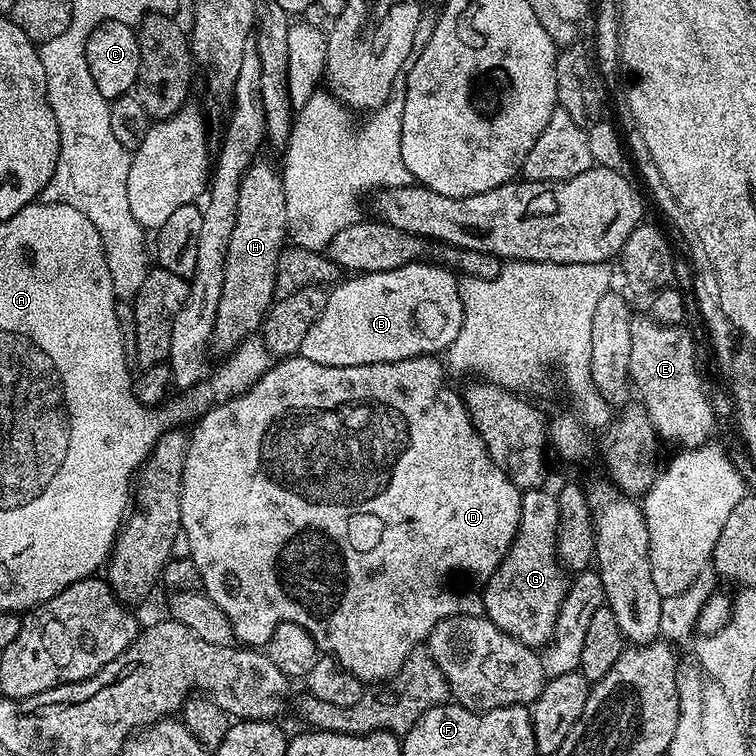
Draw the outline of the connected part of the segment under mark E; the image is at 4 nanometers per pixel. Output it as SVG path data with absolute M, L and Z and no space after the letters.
M644 314L644 316L637 315L635 319L633 319L632 325L630 326L631 349L629 374L635 391L640 391L641 401L639 400L639 403L642 405L644 411L647 412L648 417L654 426L654 430L656 431L657 437L659 437L661 441L669 440L672 444L680 444L678 446L681 449L697 448L700 445L707 445L709 441L713 439L711 438L712 431L716 428L716 416L712 413L712 404L708 401L707 394L704 393L704 380L700 377L699 366L696 365L696 344L692 341L692 336L686 329L687 327L677 326L674 324L659 324L657 320L652 319L651 315L648 314Z

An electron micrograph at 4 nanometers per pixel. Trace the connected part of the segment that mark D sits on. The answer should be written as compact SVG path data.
M299 354L281 359L273 363L268 372L251 388L241 393L240 396L232 400L219 404L217 408L212 408L205 416L201 416L195 421L188 437L188 453L186 454L186 466L182 470L182 518L180 519L180 530L182 535L188 539L188 556L192 558L194 564L201 571L202 591L213 600L215 606L226 614L230 620L230 626L235 639L244 646L266 646L271 635L274 634L275 627L279 623L292 622L302 626L310 634L319 651L327 654L340 665L344 671L354 674L361 682L383 682L395 672L400 671L402 662L414 651L427 641L428 636L442 622L451 616L462 616L465 614L476 614L482 608L482 593L488 579L494 574L494 570L502 562L504 555L510 550L514 542L514 534L518 530L520 521L520 498L521 489L516 487L510 478L497 466L490 458L482 438L476 433L476 427L472 425L471 418L468 417L468 410L459 391L456 392L448 385L448 380L444 377L446 368L443 363L438 362L435 355L418 356L406 358L402 361L386 361L381 364L370 364L360 366L322 366L315 365L314 362L307 361Z

